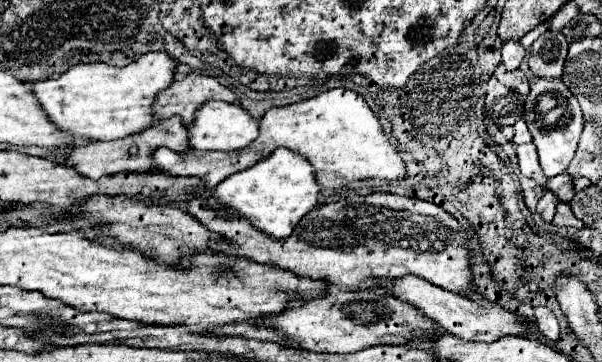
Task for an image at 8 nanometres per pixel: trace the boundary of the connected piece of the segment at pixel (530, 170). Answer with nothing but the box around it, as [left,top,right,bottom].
[518,144,548,186]

